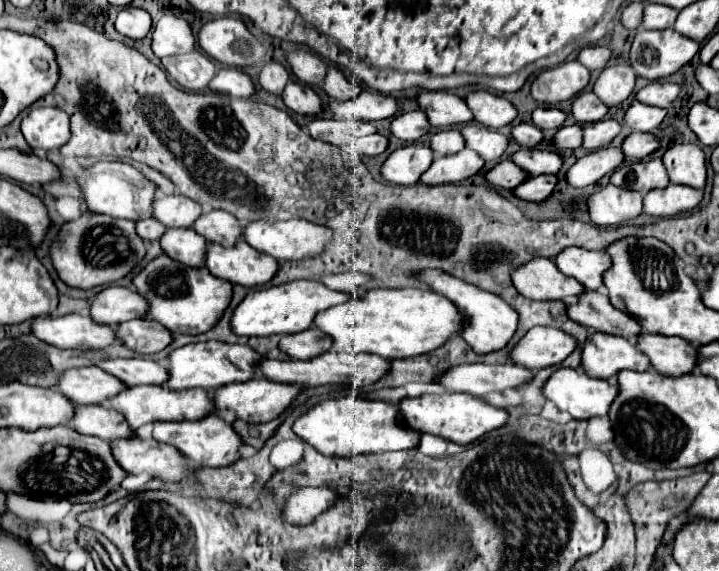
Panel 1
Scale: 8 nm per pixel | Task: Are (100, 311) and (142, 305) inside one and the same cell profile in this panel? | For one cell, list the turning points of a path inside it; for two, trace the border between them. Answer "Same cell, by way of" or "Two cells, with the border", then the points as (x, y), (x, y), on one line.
Same cell, by way of (120, 309)

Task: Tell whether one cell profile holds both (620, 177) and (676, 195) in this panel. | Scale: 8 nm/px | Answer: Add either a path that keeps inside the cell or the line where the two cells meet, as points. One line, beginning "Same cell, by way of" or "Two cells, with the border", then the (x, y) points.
Two cells, with the border (643, 195), (646, 195), (648, 192), (650, 192), (650, 190), (655, 190), (656, 188), (662, 189), (668, 187), (671, 183)

